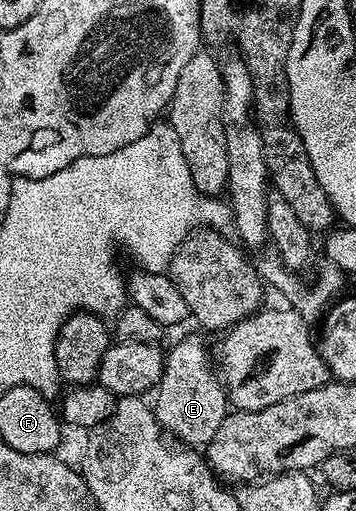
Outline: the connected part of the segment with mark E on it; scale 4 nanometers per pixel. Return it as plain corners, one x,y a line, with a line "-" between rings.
185,337
173,350
165,353
165,366
161,381
155,390
155,412
157,421
170,438
186,447
208,447
219,431
219,423
230,412
221,378
214,362
211,349
197,337

